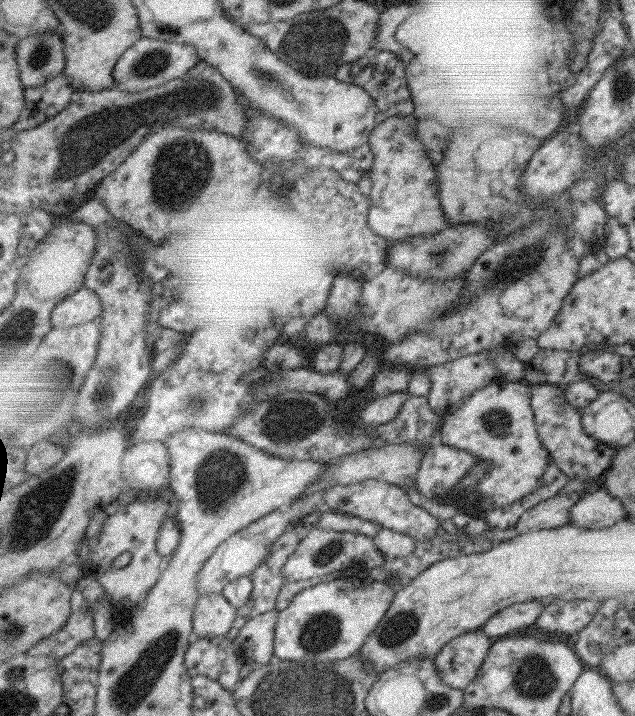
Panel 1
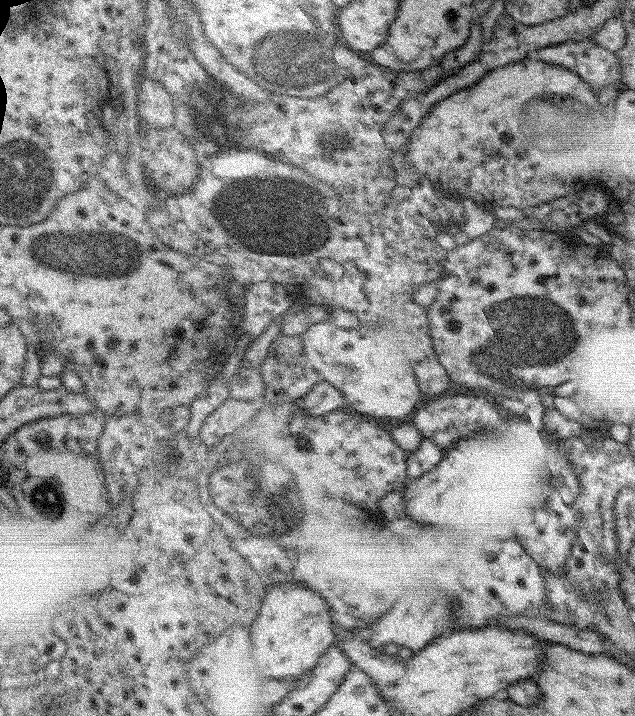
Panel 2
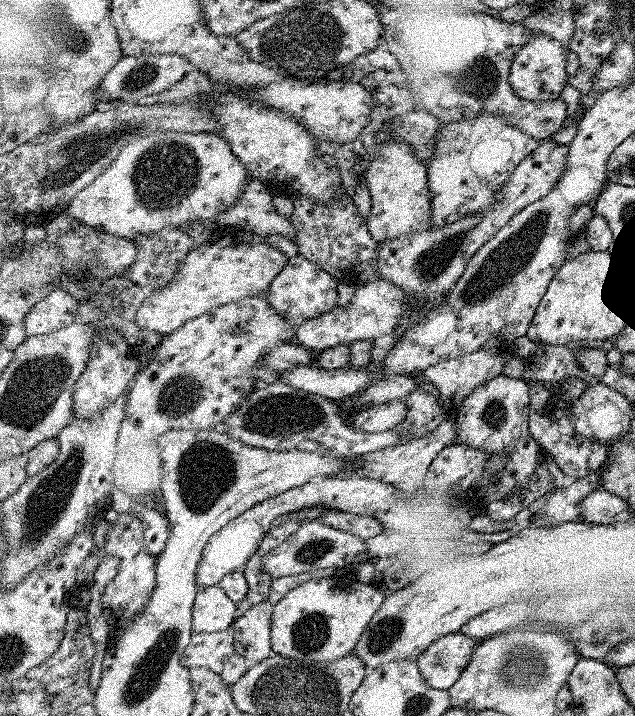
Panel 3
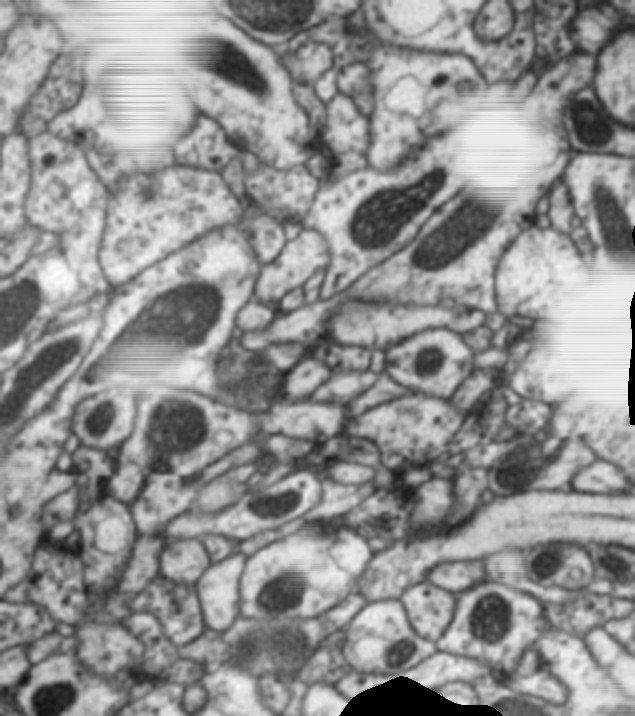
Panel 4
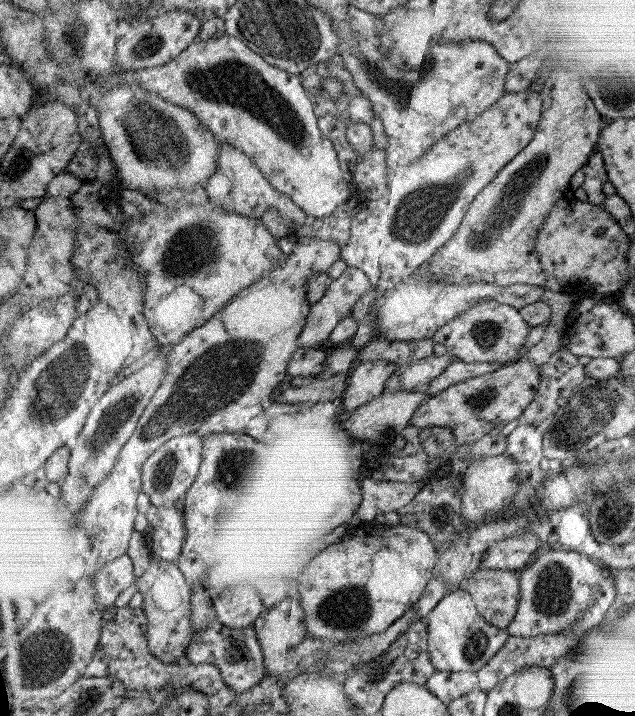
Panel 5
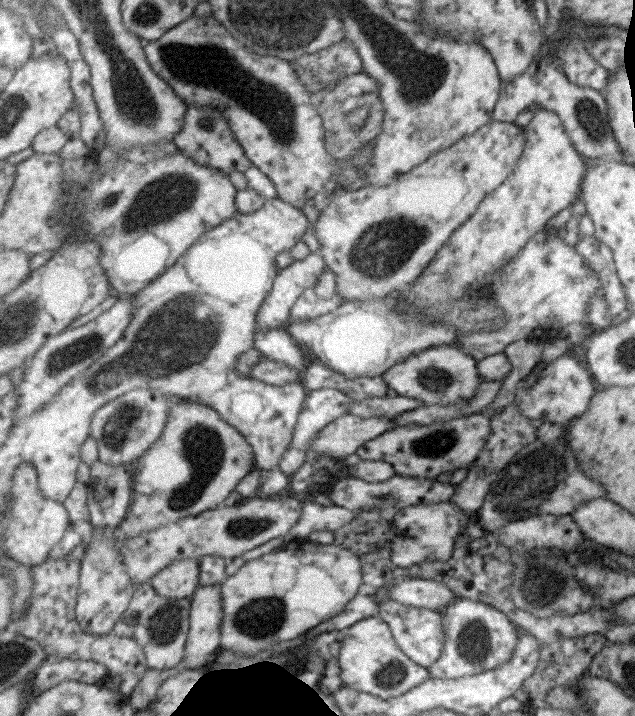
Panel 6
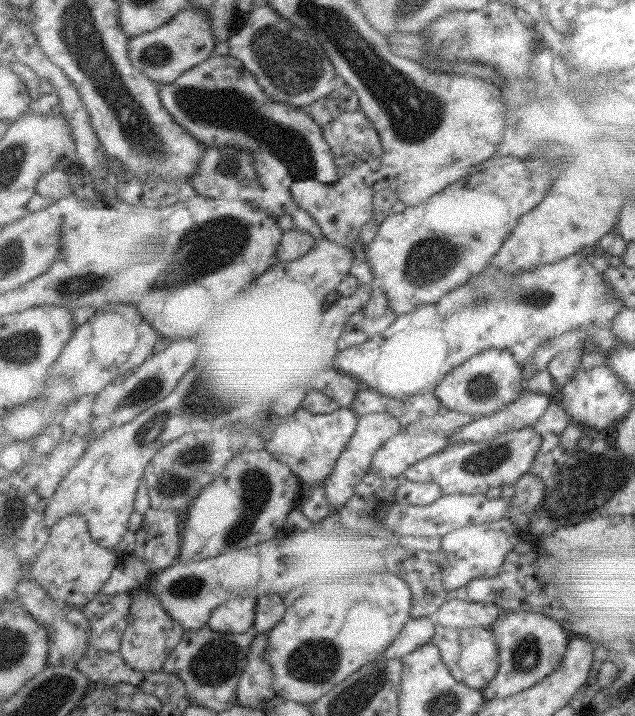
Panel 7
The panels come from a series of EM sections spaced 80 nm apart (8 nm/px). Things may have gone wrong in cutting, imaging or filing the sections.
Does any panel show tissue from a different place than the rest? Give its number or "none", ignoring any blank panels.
2

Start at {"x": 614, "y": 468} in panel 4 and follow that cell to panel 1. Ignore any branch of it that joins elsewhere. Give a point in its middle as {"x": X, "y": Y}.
{"x": 599, "y": 510}

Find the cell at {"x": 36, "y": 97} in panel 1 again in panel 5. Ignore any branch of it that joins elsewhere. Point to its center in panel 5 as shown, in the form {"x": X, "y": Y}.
{"x": 2, "y": 132}

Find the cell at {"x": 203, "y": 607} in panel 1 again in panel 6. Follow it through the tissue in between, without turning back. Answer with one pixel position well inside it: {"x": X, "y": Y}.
{"x": 181, "y": 580}

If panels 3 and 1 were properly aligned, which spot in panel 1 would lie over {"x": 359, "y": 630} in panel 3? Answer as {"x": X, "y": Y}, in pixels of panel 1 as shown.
{"x": 375, "y": 627}

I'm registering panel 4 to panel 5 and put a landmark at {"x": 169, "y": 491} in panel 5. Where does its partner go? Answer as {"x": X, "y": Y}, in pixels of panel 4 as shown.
{"x": 105, "y": 437}

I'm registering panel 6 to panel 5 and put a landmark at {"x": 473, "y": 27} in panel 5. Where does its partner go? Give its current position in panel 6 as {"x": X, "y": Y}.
{"x": 477, "y": 42}

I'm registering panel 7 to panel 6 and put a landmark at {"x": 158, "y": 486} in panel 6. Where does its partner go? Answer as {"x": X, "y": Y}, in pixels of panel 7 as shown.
{"x": 207, "y": 525}

